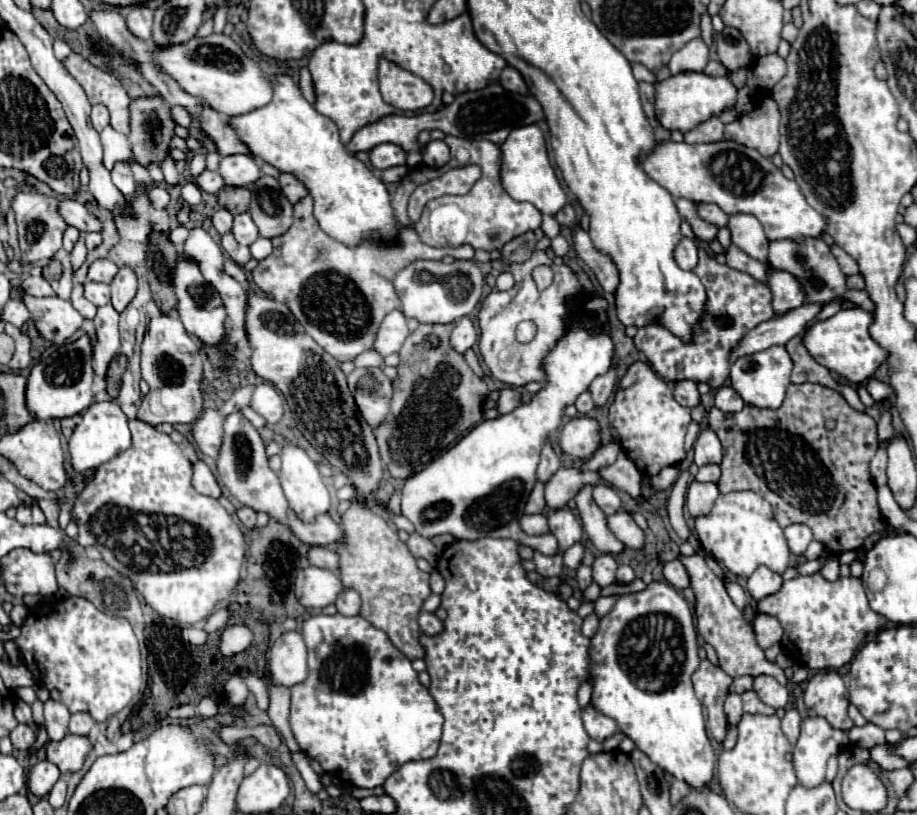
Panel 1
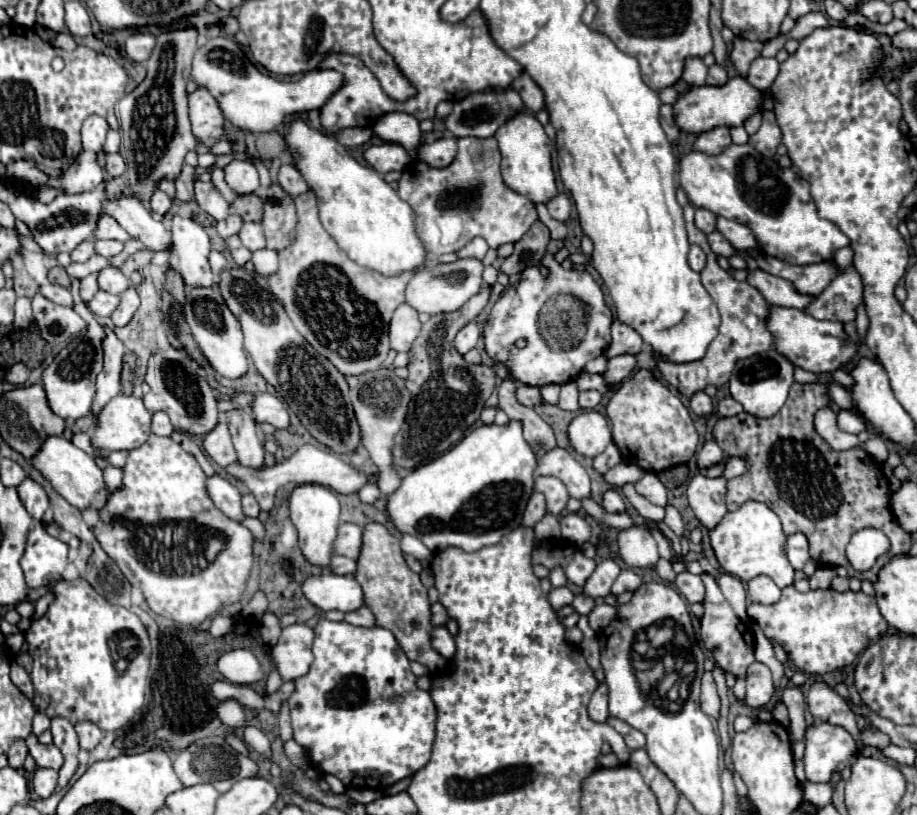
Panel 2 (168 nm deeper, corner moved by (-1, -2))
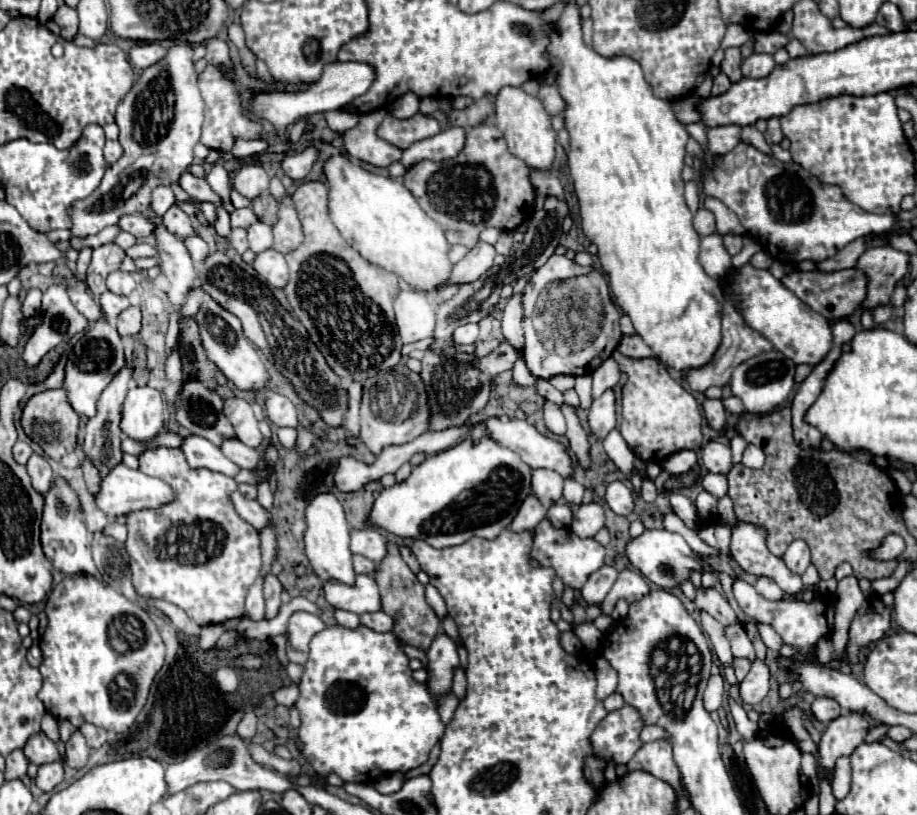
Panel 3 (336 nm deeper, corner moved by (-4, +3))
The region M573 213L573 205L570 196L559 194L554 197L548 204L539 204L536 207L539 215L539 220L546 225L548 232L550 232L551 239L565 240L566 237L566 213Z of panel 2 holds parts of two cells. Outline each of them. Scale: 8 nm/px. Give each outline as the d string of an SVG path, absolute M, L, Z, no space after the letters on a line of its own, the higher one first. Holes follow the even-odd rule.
M559 194L551 201L548 201L547 209L552 218L557 219L557 221L566 222L567 218L564 215L570 213L570 209L573 213L572 200L570 196Z
M547 204L537 205L536 210L539 215L539 220L546 225L552 240L566 241L566 239L568 239L566 237L566 226L568 223L552 218L552 216L549 215Z

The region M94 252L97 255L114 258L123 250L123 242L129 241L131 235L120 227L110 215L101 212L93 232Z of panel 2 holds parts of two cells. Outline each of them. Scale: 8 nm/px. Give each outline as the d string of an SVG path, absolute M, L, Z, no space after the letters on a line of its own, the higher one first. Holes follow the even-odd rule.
M101 212L96 222L93 238L125 242L129 241L131 235L124 228L120 227L113 217Z
M94 239L94 252L97 255L114 258L123 250L123 242L115 240Z

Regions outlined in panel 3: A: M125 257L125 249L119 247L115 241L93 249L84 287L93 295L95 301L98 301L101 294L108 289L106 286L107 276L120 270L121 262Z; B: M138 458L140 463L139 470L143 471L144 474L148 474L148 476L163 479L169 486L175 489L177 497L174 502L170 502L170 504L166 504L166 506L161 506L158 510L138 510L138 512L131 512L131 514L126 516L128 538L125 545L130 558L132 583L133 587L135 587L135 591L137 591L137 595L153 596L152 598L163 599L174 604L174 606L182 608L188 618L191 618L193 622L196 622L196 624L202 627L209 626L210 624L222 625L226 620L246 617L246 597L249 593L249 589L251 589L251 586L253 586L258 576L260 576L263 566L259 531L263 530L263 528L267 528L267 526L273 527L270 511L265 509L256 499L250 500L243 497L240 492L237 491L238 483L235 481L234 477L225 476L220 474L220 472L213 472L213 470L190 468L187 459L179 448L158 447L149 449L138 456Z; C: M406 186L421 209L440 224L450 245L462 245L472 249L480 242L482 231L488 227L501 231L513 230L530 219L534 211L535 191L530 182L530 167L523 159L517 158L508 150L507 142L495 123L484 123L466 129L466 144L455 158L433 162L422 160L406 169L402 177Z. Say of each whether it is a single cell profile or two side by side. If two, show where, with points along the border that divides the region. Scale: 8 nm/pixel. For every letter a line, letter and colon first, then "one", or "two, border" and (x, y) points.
A: one
B: two, border (236, 491), (230, 496), (234, 509), (258, 531)
C: one

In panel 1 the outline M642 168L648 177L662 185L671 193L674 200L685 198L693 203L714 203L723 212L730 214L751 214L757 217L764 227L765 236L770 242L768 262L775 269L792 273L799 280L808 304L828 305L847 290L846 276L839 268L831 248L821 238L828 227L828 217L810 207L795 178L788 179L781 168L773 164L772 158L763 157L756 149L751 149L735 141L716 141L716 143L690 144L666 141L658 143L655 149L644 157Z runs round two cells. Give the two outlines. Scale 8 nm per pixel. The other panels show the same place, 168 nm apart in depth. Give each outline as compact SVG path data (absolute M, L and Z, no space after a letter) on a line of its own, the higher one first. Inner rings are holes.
M672 140L659 142L642 160L642 168L648 177L665 187L674 200L685 198L696 204L714 203L727 215L741 213L757 217L764 227L768 242L780 240L804 242L810 238L821 238L821 235L826 233L828 217L810 207L795 178L785 177L781 168L773 164L772 158L763 157L756 149L735 141L724 140L704 144L676 143Z
M810 238L804 242L772 241L768 247L768 262L775 269L792 273L799 280L808 304L828 305L848 288L845 283L846 276L839 268L831 248L822 238Z

